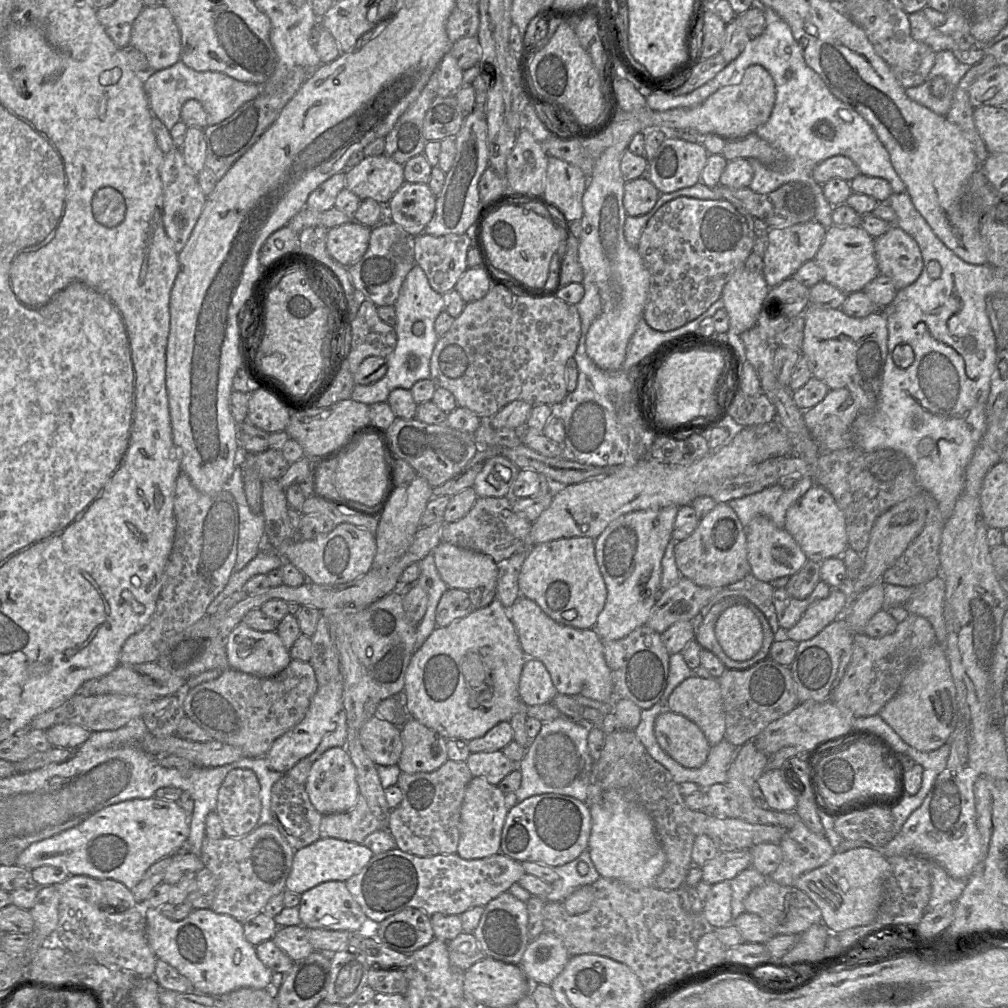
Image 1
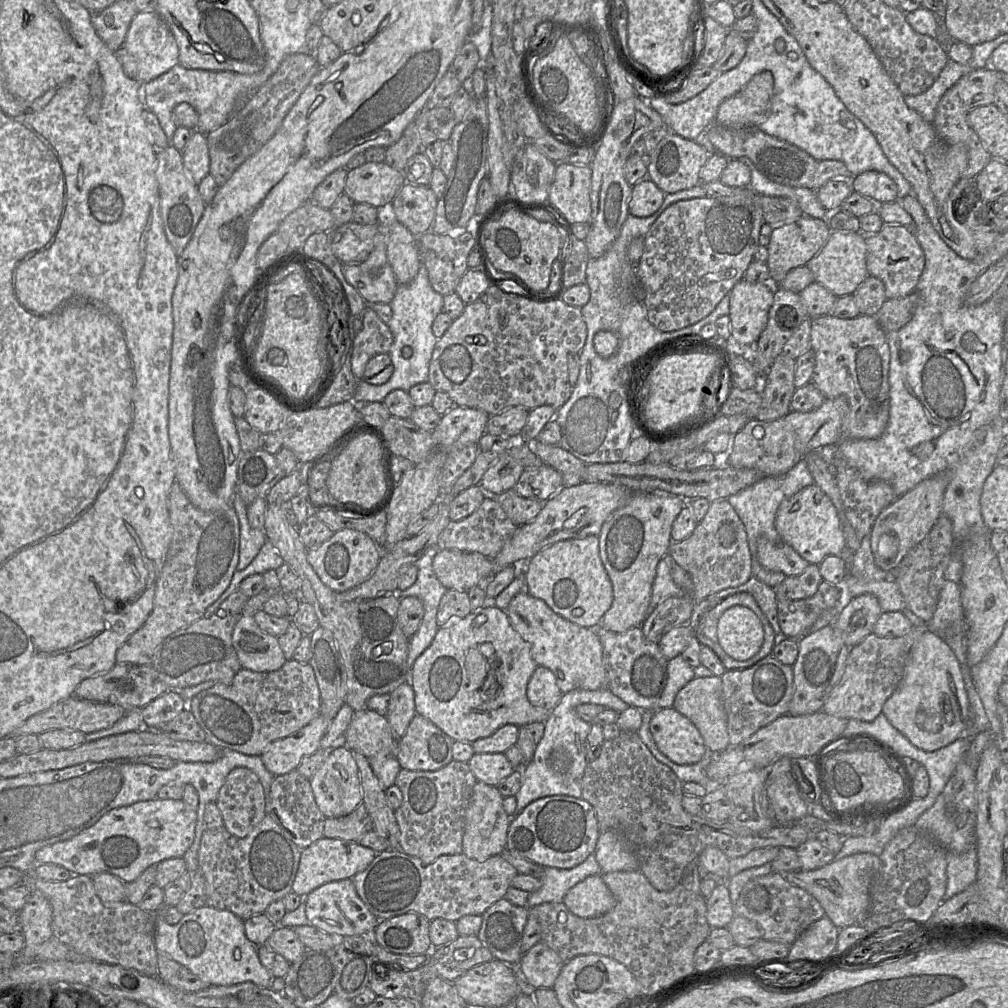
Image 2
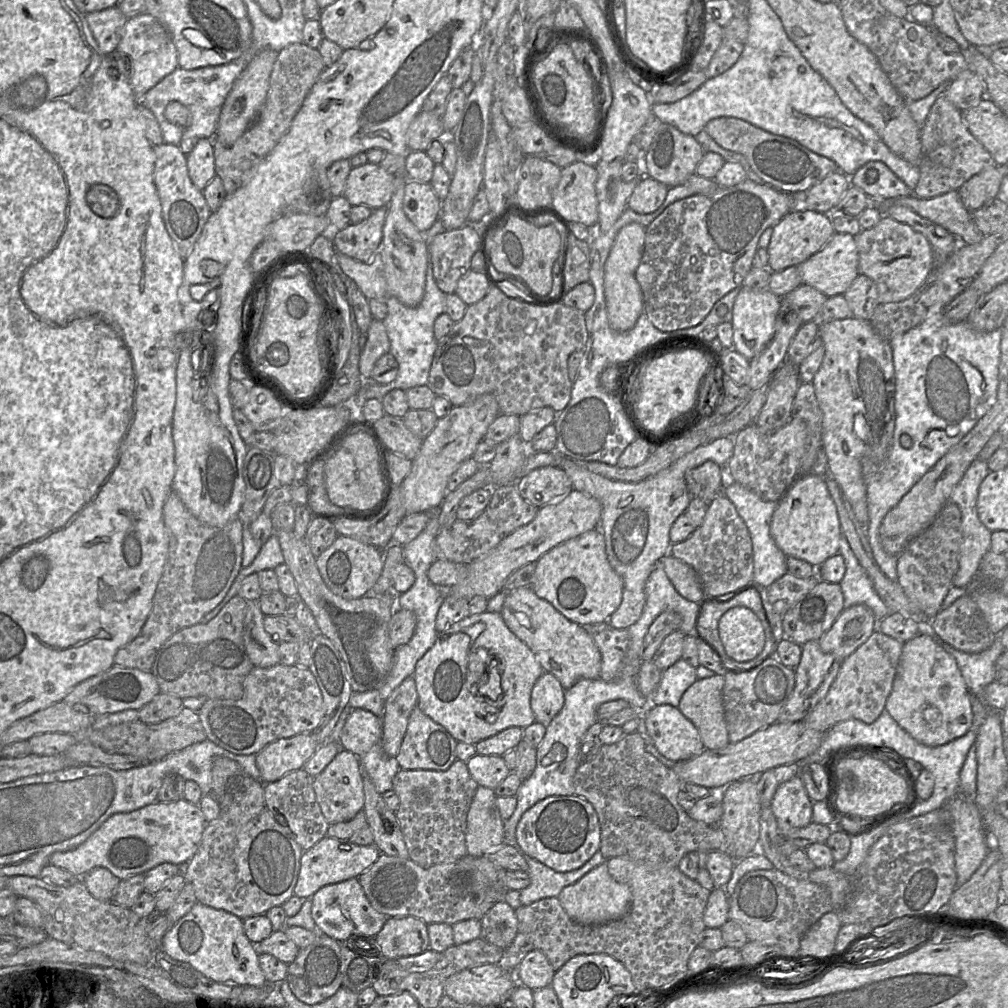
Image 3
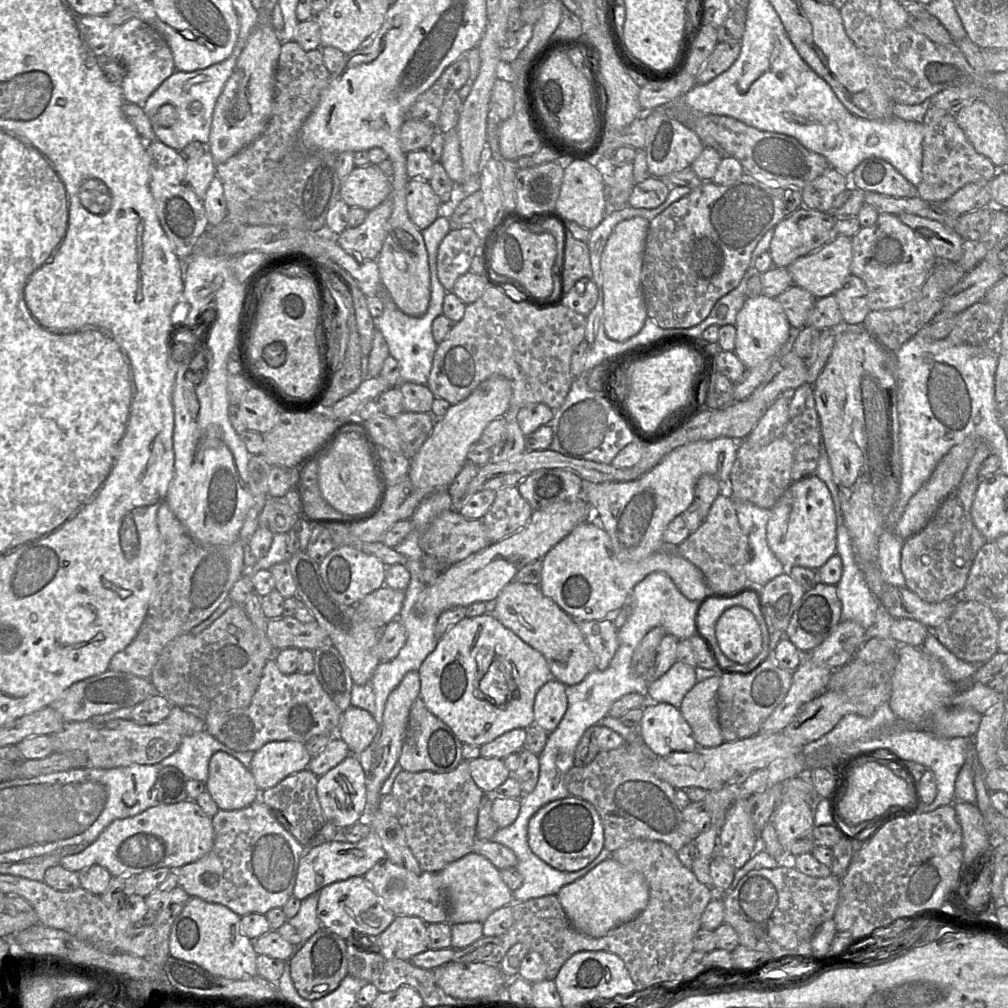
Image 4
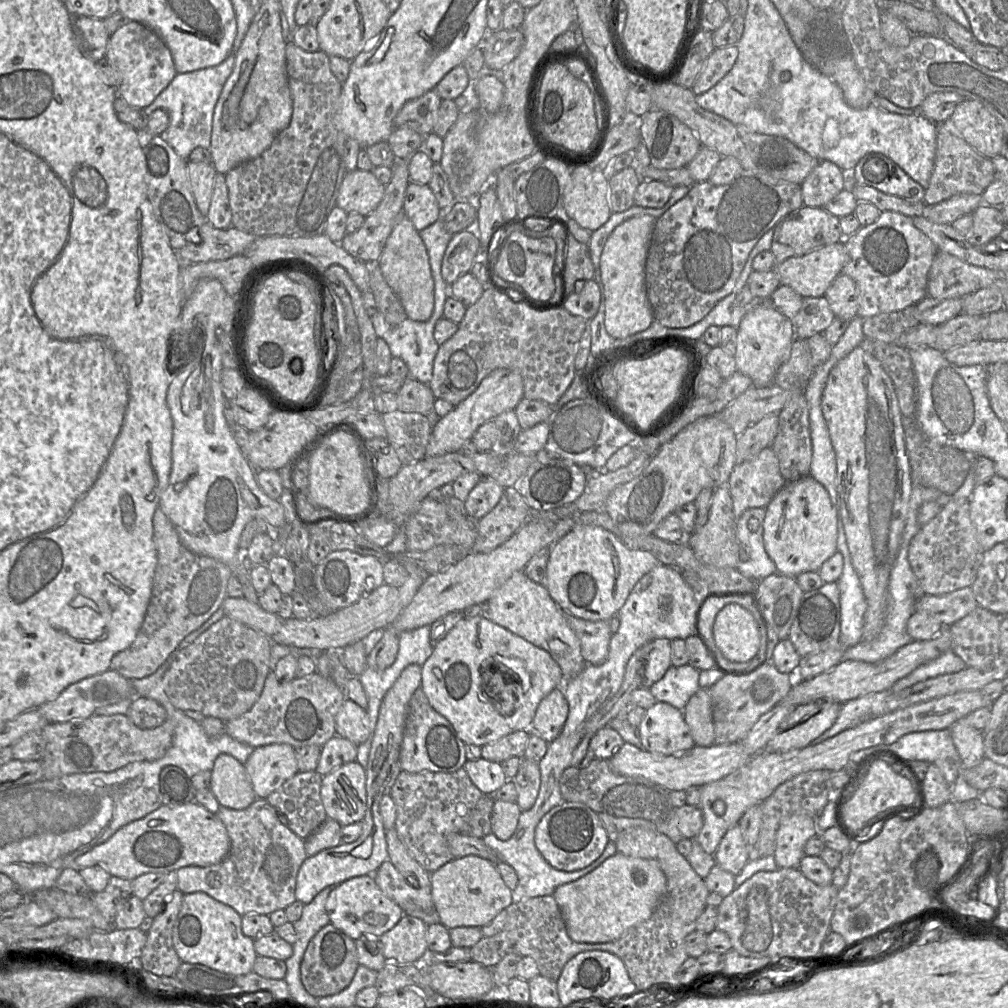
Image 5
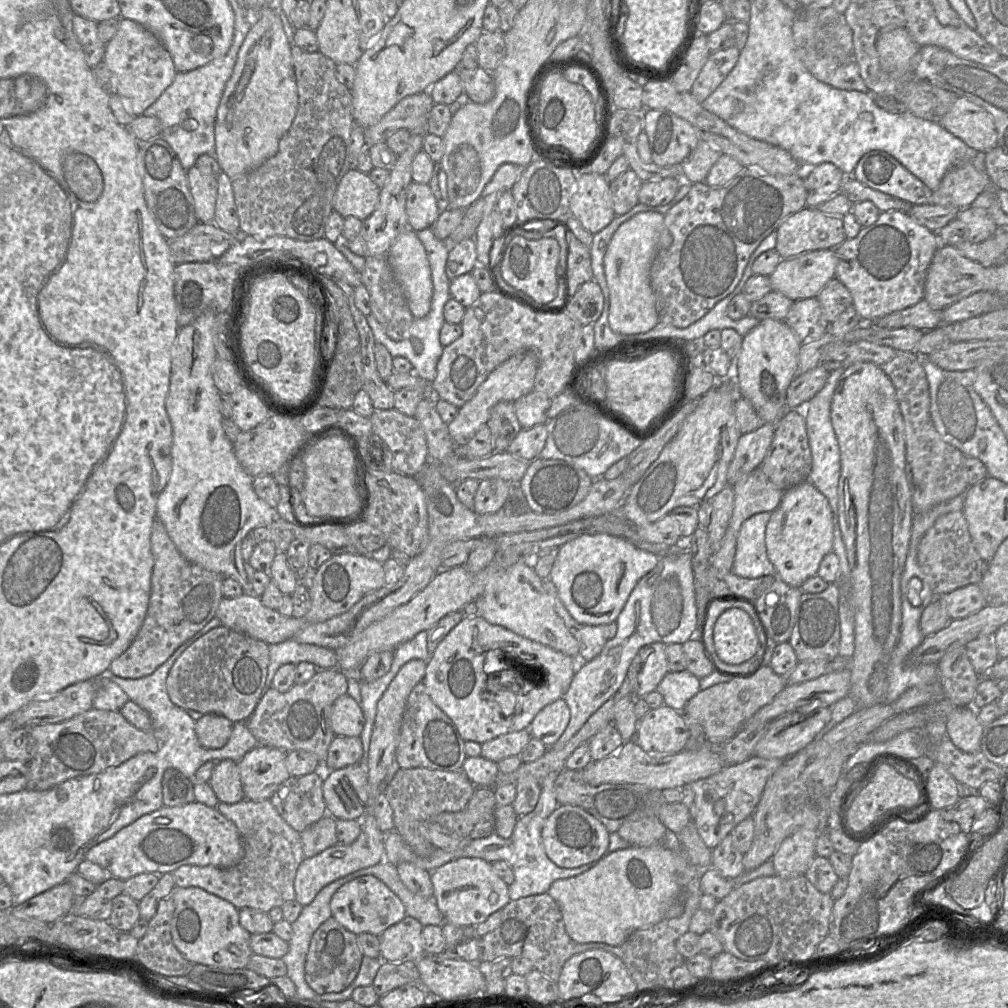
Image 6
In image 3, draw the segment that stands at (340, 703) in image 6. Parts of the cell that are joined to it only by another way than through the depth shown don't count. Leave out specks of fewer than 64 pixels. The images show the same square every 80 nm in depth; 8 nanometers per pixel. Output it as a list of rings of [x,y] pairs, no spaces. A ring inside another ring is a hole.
[[[351,709],[342,729],[339,743],[342,749],[363,756],[381,743],[382,717],[364,709]]]

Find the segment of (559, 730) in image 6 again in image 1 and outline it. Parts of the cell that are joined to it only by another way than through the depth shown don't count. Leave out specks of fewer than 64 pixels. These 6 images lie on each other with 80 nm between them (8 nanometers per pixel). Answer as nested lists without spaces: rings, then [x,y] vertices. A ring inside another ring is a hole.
[[[527,658],[520,677],[519,695],[529,706],[552,703],[558,694],[551,675],[544,663],[534,658]]]

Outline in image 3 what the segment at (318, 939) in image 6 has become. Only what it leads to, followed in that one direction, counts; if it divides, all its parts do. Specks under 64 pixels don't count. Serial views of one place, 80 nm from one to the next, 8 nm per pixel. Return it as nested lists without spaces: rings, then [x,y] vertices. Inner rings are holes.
[[[319,933],[316,940],[306,948],[300,949],[295,960],[288,965],[286,980],[296,998],[310,1006],[334,995],[342,986],[340,942]]]

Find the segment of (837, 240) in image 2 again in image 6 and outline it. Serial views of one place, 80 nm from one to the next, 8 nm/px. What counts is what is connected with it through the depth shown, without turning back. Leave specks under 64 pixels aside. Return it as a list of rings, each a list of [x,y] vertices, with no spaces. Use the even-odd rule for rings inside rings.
[[[835,249],[815,250],[788,259],[782,259],[769,275],[772,291],[780,292],[793,302],[816,298],[821,289],[833,278],[838,264]]]

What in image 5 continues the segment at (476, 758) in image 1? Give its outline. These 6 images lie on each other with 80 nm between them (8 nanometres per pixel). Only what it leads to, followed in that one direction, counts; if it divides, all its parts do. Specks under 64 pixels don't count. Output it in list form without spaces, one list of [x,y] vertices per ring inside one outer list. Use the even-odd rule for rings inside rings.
[[[479,758],[467,760],[464,764],[472,783],[484,794],[494,796],[494,793],[508,780],[501,764]]]

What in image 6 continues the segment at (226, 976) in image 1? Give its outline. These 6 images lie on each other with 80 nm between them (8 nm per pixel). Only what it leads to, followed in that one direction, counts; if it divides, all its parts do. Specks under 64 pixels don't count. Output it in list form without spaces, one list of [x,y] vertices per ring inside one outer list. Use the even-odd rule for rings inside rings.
[[[178,887],[171,895],[175,906],[171,921],[172,941],[181,955],[193,964],[241,969],[251,957],[251,934],[239,922],[239,910],[230,902],[198,887]]]

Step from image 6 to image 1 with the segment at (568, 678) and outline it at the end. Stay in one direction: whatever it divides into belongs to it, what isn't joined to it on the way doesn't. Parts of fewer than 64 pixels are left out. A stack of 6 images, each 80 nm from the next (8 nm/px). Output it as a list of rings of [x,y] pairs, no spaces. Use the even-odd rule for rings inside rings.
[[[495,598],[487,607],[474,609],[467,616],[454,620],[448,626],[436,627],[427,640],[415,650],[405,675],[403,693],[406,712],[410,718],[414,718],[446,739],[462,739],[467,742],[484,736],[502,721],[509,722],[519,712],[525,712],[527,717],[533,717],[542,722],[559,718],[562,714],[552,703],[529,706],[521,700],[519,682],[526,659],[527,656],[523,652],[509,611],[498,598]],[[482,647],[489,648],[489,654],[486,657],[481,655],[486,678],[477,688],[472,688],[463,674],[463,661],[468,652],[480,653],[479,650]],[[485,688],[491,691],[489,700],[482,699],[482,691]]]

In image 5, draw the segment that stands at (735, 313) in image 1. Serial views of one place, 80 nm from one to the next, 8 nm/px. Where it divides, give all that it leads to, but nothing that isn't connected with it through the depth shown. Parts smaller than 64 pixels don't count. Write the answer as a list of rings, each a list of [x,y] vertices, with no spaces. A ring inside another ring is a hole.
[[[756,304],[746,312],[737,328],[736,369],[748,376],[753,386],[764,388],[773,382],[777,369],[786,362],[796,333],[791,320],[769,305]]]

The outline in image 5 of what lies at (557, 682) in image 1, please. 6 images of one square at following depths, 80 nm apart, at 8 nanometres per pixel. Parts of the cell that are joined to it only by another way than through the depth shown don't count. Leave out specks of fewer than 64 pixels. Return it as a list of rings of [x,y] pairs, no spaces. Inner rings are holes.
[[[523,570],[515,572],[500,586],[487,604],[488,619],[547,651],[560,666],[565,681],[576,676],[587,665],[582,656],[580,640],[545,584],[532,581]]]

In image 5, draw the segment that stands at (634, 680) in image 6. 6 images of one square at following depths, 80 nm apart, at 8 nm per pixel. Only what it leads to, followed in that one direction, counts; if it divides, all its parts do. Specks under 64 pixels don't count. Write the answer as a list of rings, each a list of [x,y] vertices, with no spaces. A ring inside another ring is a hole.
[[[658,638],[648,643],[648,655],[644,665],[644,686],[649,688],[667,672],[671,662],[671,640]]]

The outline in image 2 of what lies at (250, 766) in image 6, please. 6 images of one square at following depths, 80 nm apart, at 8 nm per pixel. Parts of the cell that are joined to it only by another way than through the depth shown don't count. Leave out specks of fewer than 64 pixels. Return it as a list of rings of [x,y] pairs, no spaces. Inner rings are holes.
[[[321,714],[297,732],[273,741],[260,755],[266,769],[274,776],[297,770],[301,761],[320,748],[330,721]]]

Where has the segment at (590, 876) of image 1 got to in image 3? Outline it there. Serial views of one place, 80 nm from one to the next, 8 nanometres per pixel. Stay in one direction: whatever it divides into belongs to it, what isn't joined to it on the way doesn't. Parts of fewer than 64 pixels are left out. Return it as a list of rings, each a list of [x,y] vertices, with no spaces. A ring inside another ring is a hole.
[[[597,851],[583,866],[569,872],[557,872],[538,860],[524,855],[528,863],[528,876],[530,884],[520,890],[520,901],[523,906],[528,906],[538,900],[558,897],[561,891],[580,880],[595,867],[607,861]]]

